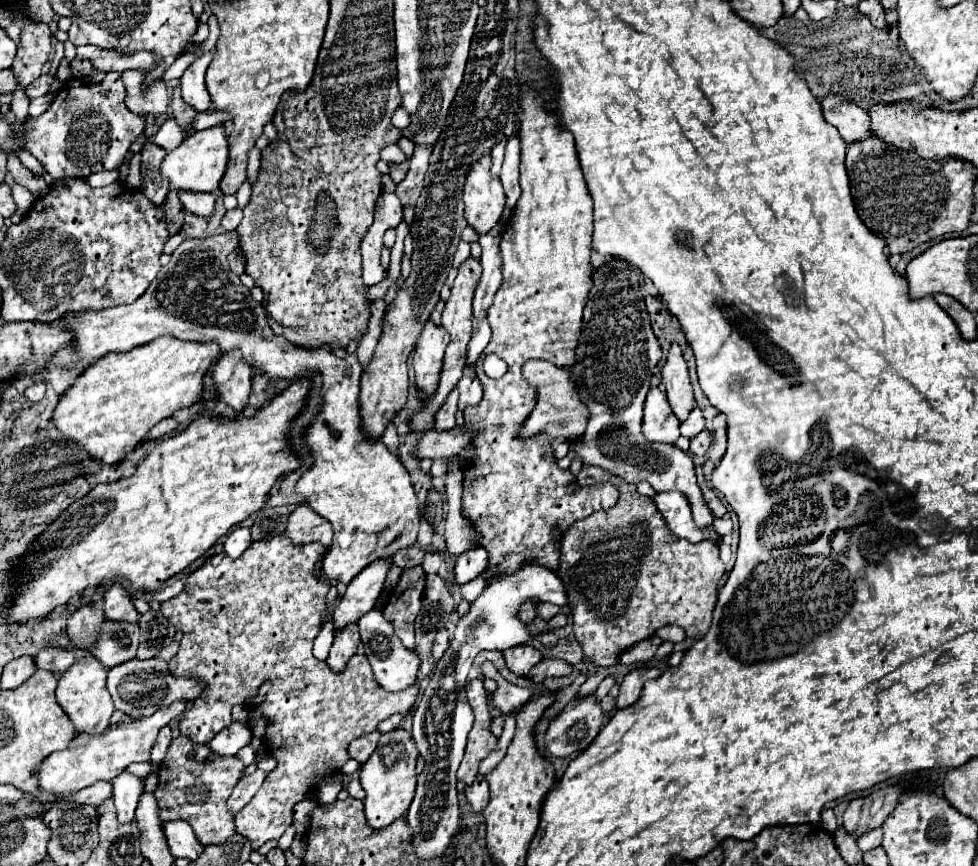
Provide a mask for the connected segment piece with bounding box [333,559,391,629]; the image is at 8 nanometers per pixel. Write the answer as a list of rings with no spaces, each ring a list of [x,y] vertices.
[[[379,559],[379,563],[371,563],[371,567],[365,567],[357,575],[357,579],[353,579],[347,585],[347,591],[333,613],[335,629],[359,621],[361,615],[365,615],[375,607],[375,601],[381,595],[389,567],[391,567],[389,559]]]

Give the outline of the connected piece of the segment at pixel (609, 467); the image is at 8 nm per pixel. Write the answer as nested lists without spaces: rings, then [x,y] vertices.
[[[613,257],[591,275],[593,287],[583,311],[583,329],[575,349],[575,365],[569,375],[577,385],[589,417],[585,435],[569,443],[571,455],[579,457],[583,465],[603,467],[607,473],[625,479],[627,483],[649,481],[659,491],[679,491],[691,503],[693,521],[697,527],[709,527],[713,513],[707,507],[703,493],[695,481],[695,465],[691,457],[675,445],[647,443],[641,433],[643,401],[649,391],[649,381],[661,359],[661,347],[651,331],[645,309],[639,271],[631,269],[627,261]]]

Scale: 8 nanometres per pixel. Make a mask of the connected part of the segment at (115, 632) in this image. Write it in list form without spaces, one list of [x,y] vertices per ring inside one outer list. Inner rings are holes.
[[[105,621],[103,631],[97,639],[95,651],[91,651],[105,667],[121,665],[135,657],[139,645],[139,625],[137,623],[115,623]]]

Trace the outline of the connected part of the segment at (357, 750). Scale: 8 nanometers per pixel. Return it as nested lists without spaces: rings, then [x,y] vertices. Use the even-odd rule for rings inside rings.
[[[373,731],[373,733],[369,733],[369,735],[363,735],[361,739],[355,739],[355,741],[349,745],[349,755],[351,755],[353,759],[357,759],[359,763],[367,761],[367,757],[371,757],[371,753],[375,751],[381,735],[383,735],[381,731]]]

